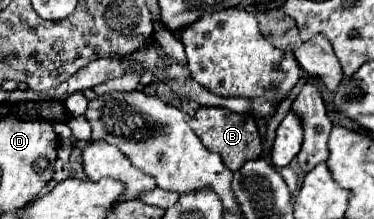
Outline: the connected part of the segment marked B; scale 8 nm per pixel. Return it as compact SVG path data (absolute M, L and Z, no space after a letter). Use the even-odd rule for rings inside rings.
M199 107L191 119L191 129L197 133L201 143L205 143L205 147L221 155L225 167L229 167L231 171L241 169L241 165L249 159L259 159L263 153L255 119L249 113L239 115L223 107Z

